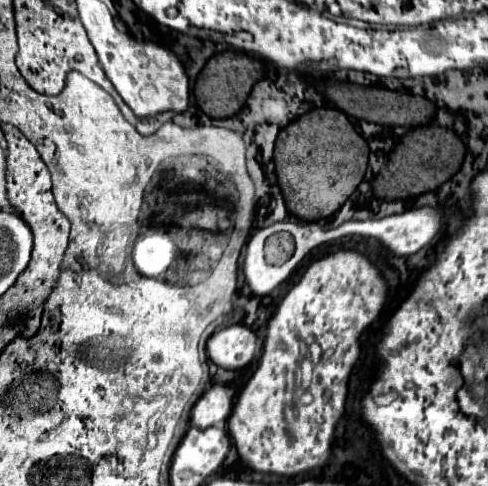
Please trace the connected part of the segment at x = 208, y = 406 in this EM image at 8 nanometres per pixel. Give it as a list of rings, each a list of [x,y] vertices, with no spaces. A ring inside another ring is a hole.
[[[214,385],[192,407],[192,425],[198,429],[222,427],[230,417],[232,399],[234,391],[230,387]]]

